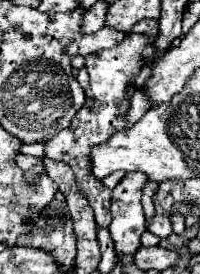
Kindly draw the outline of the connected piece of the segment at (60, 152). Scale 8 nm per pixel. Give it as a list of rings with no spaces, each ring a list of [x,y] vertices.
[[[129,34],[115,48],[89,54],[85,58],[85,68],[89,72],[89,90],[85,90],[85,94],[87,94],[85,106],[75,114],[69,128],[61,130],[57,136],[53,136],[45,144],[45,158],[61,160],[71,166],[79,190],[89,200],[89,204],[95,212],[95,220],[97,220],[99,228],[109,226],[111,190],[105,188],[101,182],[97,182],[97,178],[89,178],[89,158],[85,158],[85,150],[89,150],[89,146],[93,146],[97,142],[105,142],[105,138],[109,138],[109,134],[115,134],[117,130],[125,130],[125,112],[129,108],[129,100],[125,100],[127,82],[133,80],[137,76],[137,72],[141,70],[143,58],[139,54],[147,44],[149,42],[145,42],[145,38],[141,38],[141,34]]]

